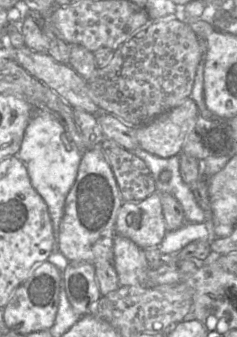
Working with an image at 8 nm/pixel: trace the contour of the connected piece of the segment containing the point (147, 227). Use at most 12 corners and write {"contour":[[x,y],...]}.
{"contour":[[158,192],[122,203],[115,234],[144,250],[166,232]]}

